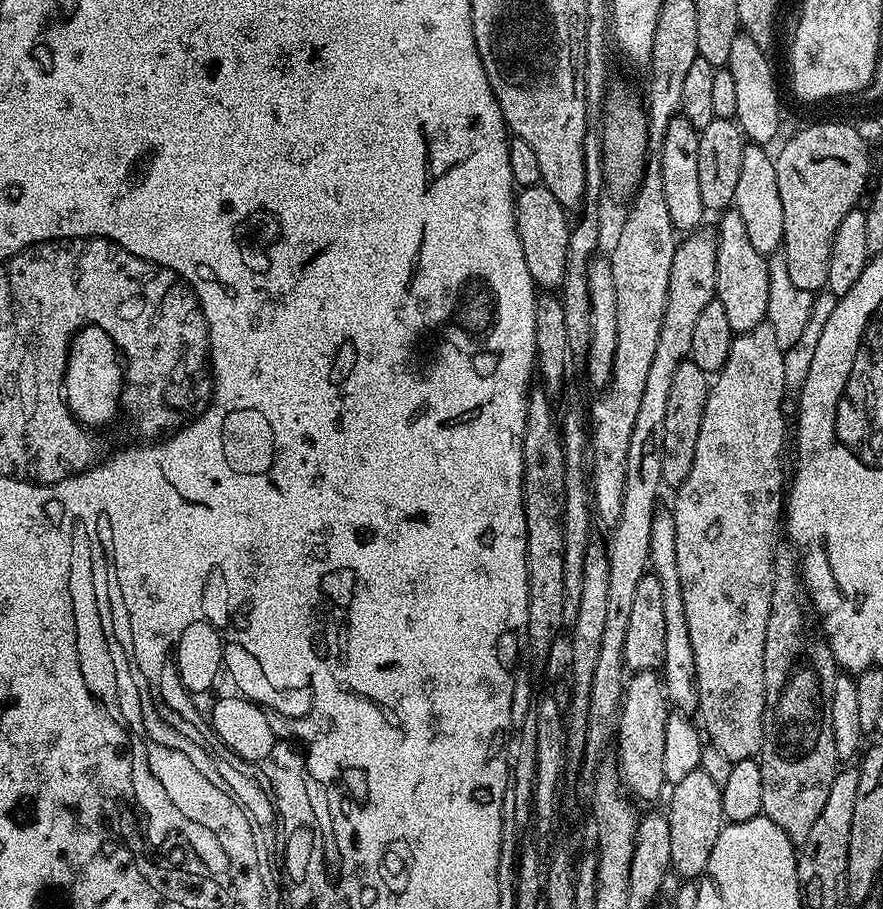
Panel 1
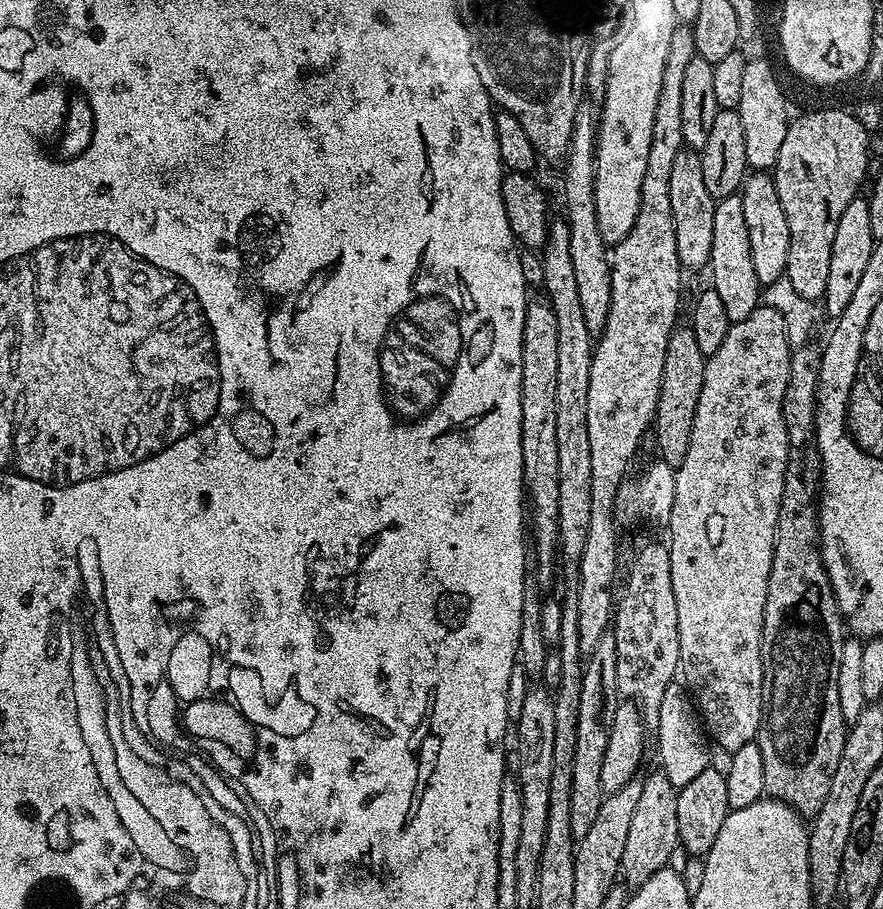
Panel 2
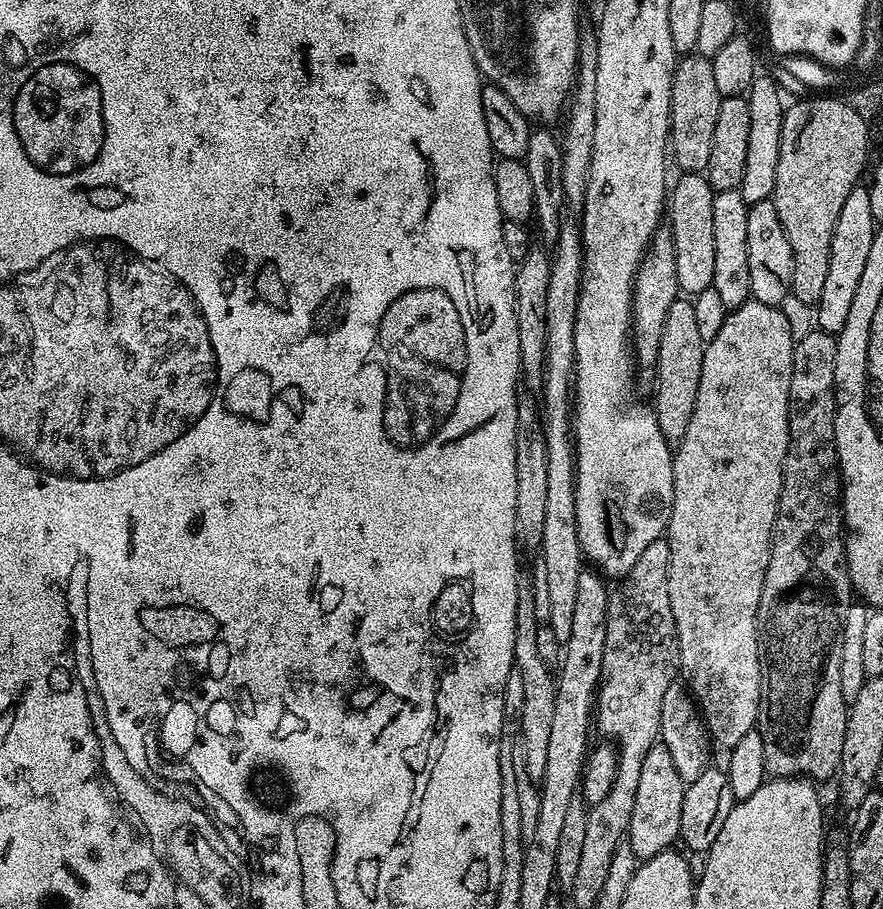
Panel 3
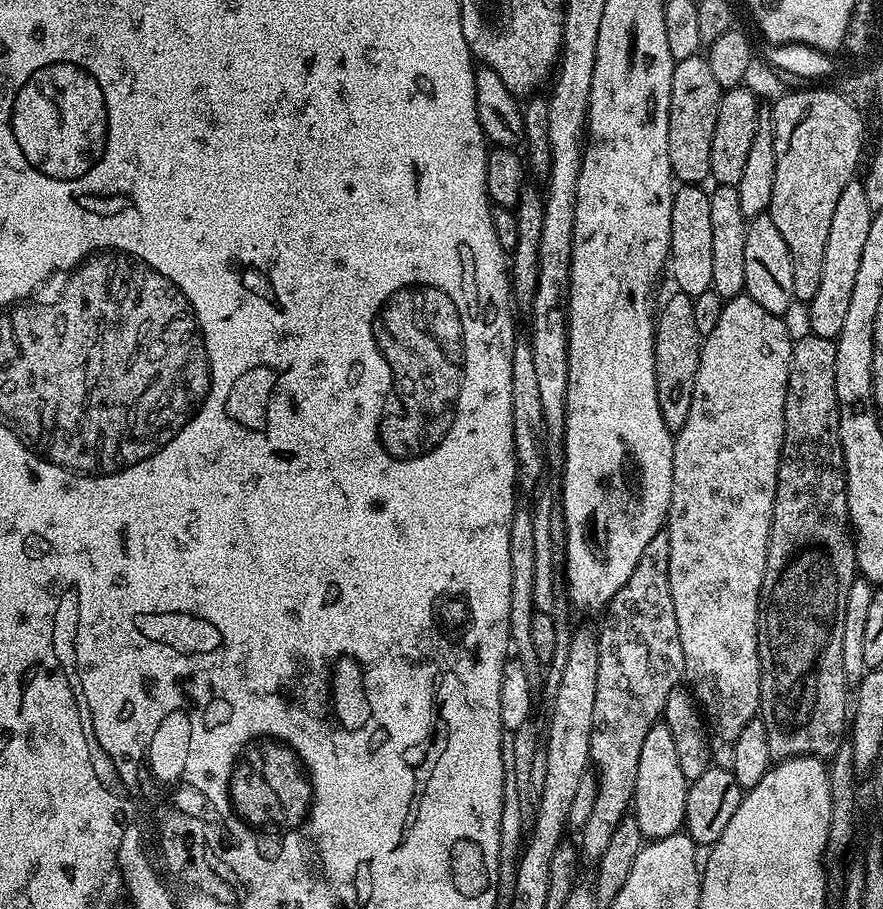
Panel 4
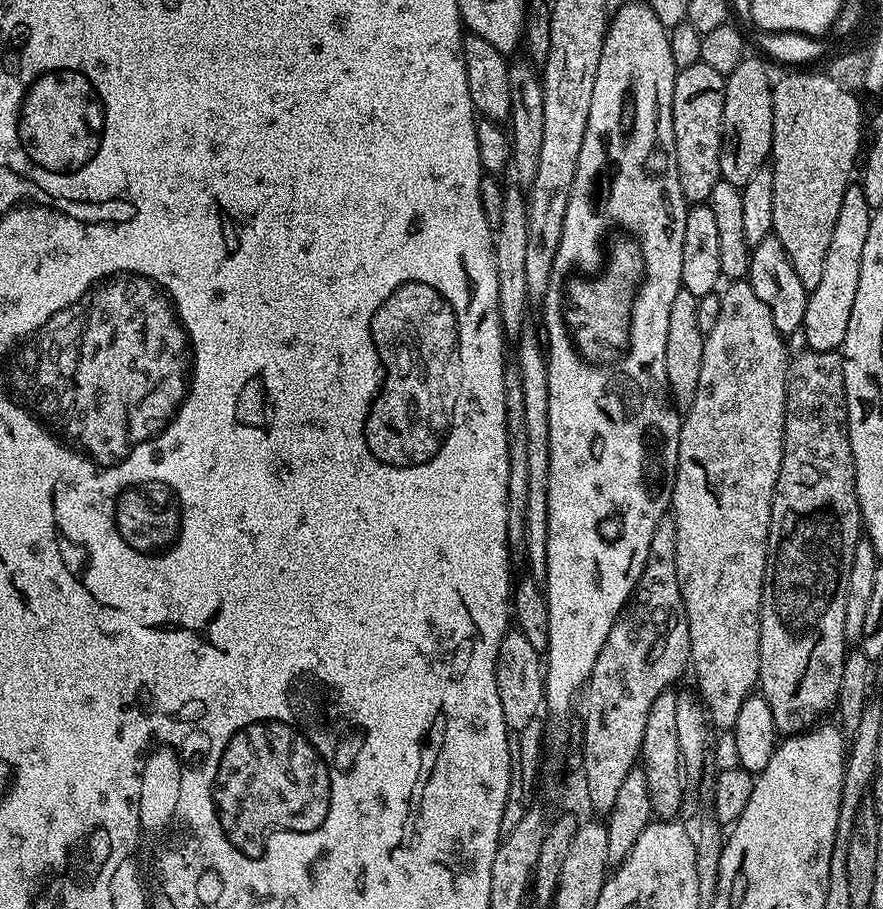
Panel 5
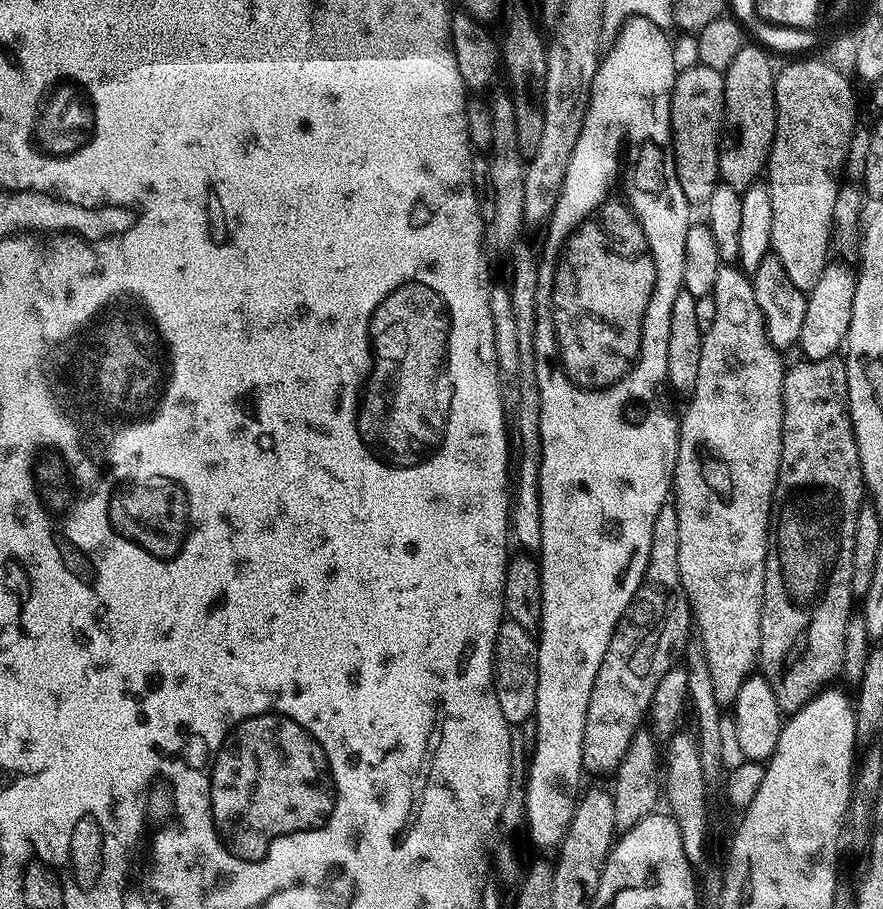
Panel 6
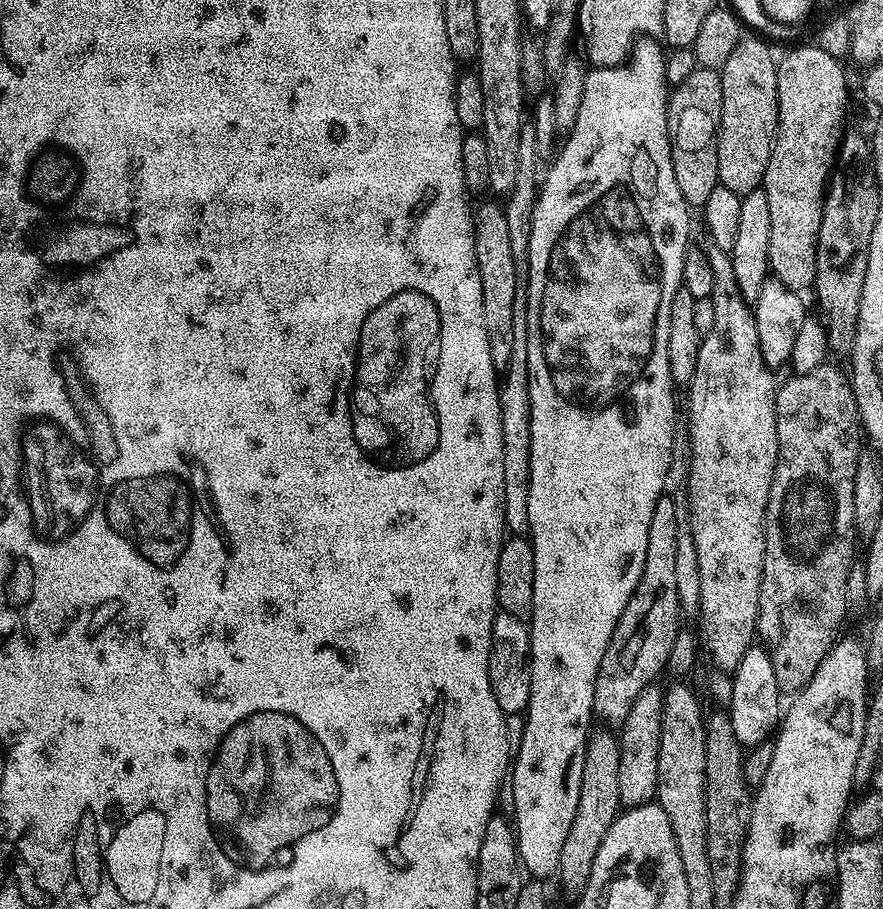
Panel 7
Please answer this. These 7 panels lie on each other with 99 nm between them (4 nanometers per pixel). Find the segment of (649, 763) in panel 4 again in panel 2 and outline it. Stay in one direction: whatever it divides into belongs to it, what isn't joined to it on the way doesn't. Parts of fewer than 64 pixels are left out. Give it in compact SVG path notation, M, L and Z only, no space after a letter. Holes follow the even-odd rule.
M655 770L642 779L642 794L638 794L638 806L630 821L630 831L626 837L626 847L622 849L620 870L625 885L644 884L658 870L673 863L672 855L678 852L678 789L673 786L664 771Z

